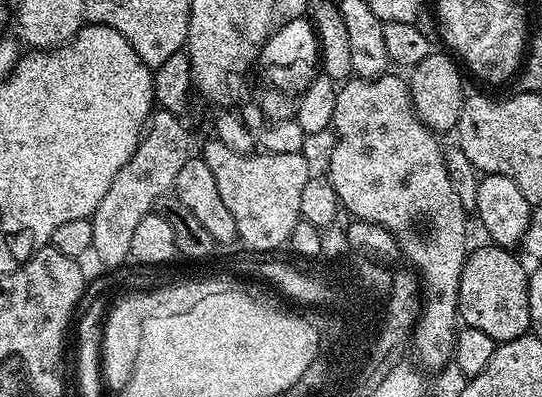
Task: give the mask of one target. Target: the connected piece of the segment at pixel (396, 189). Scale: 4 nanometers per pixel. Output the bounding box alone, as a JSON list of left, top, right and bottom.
[328,75,468,371]

